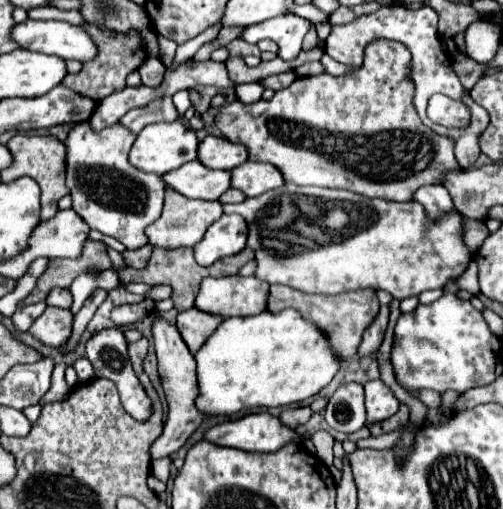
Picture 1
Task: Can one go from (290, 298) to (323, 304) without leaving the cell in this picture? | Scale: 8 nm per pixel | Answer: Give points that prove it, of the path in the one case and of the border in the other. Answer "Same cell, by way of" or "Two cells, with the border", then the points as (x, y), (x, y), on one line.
Same cell, by way of (307, 299)

